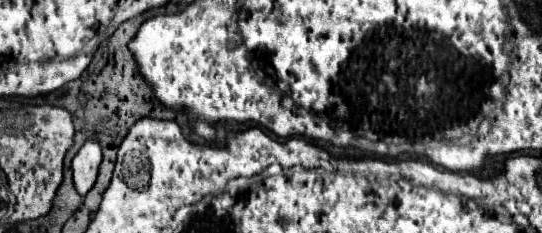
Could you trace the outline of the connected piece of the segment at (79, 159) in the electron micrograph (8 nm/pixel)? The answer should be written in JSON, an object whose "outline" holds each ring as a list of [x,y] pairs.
{"outline":[[[90,138],[74,156],[72,172],[74,172],[74,186],[80,196],[86,196],[96,182],[98,166],[102,162],[102,150],[96,138]]]}

